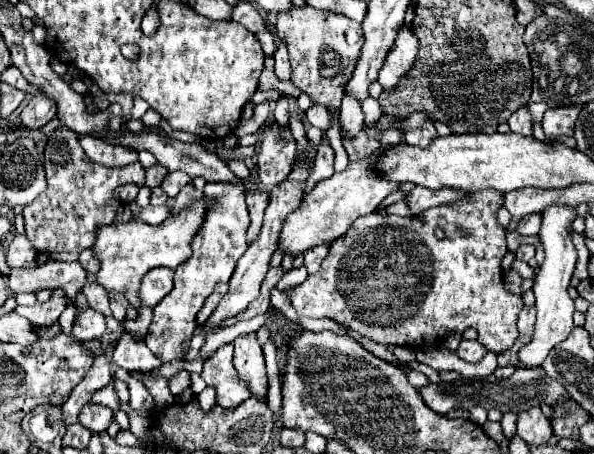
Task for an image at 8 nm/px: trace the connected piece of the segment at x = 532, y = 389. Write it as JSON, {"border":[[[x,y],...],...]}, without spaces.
{"border":[[[517,368],[511,378],[495,378],[493,374],[487,378],[459,378],[455,382],[439,382],[439,384],[427,384],[419,388],[421,398],[425,404],[437,412],[437,414],[449,414],[453,408],[469,410],[471,406],[483,406],[483,408],[497,408],[501,412],[521,412],[531,406],[537,406],[537,402],[545,402],[549,406],[557,404],[557,396],[569,396],[561,384],[547,378],[543,368]]]}

